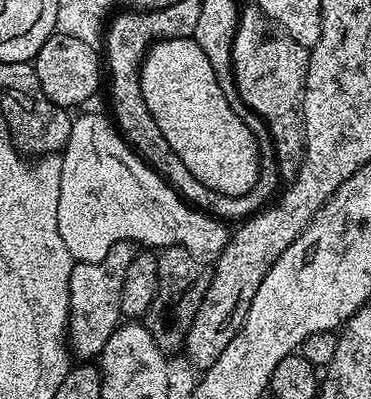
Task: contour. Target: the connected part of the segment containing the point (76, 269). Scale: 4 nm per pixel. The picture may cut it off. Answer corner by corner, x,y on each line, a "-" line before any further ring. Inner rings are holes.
124,240
123,242
115,242
115,246
111,246
111,250
107,250
107,258
103,258
99,262
74,263
69,283
67,344
74,353
77,351
81,355
82,361
89,362
100,357
107,338
122,323
123,278
127,274
127,266
131,266
137,253
138,249
133,241

